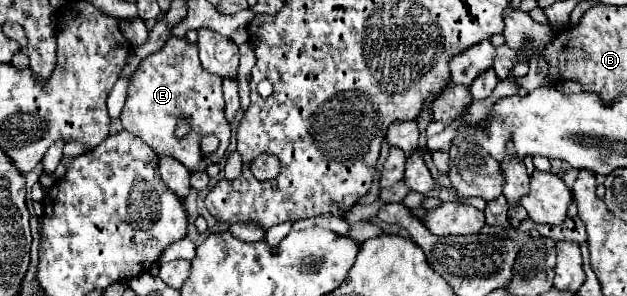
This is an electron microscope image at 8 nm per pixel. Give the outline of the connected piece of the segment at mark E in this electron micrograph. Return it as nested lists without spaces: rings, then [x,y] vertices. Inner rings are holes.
[[[171,35],[167,43],[159,51],[145,57],[133,73],[127,101],[121,111],[123,129],[143,139],[157,153],[157,157],[171,155],[189,171],[205,171],[207,165],[219,163],[221,157],[225,157],[231,137],[231,125],[225,117],[221,85],[223,81],[217,75],[211,75],[201,67],[197,45]],[[179,119],[187,119],[187,123],[191,123],[191,131],[183,135],[183,139],[175,137]],[[207,135],[215,135],[219,139],[219,147],[211,155],[201,151],[201,139]]]

